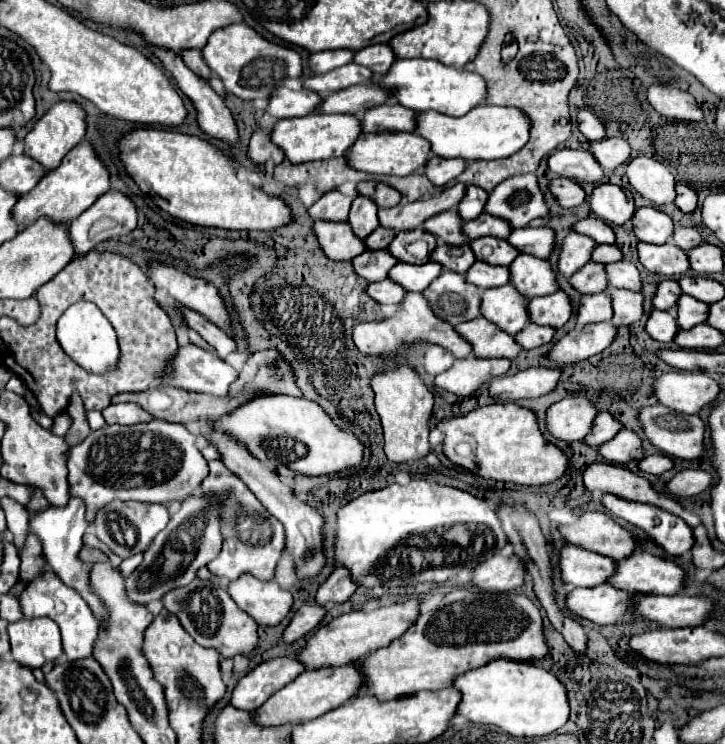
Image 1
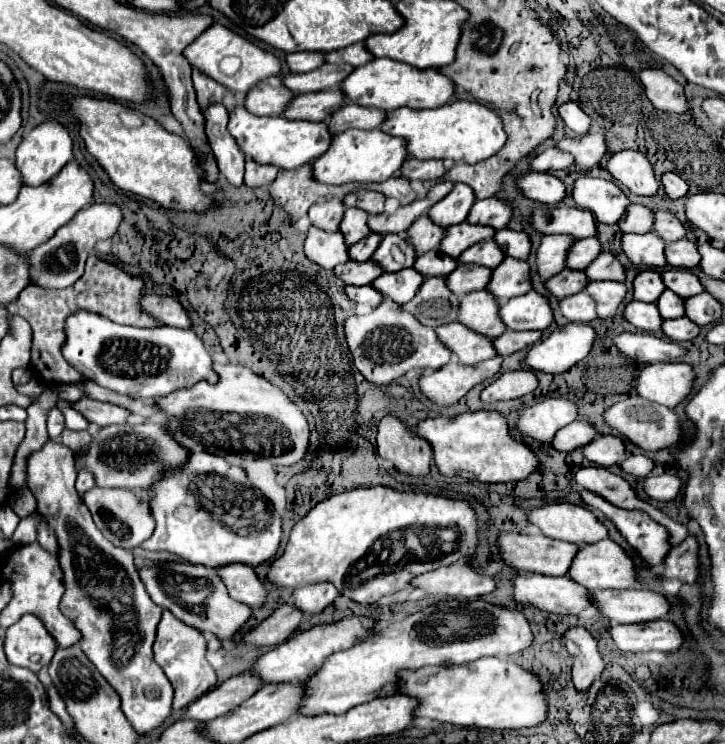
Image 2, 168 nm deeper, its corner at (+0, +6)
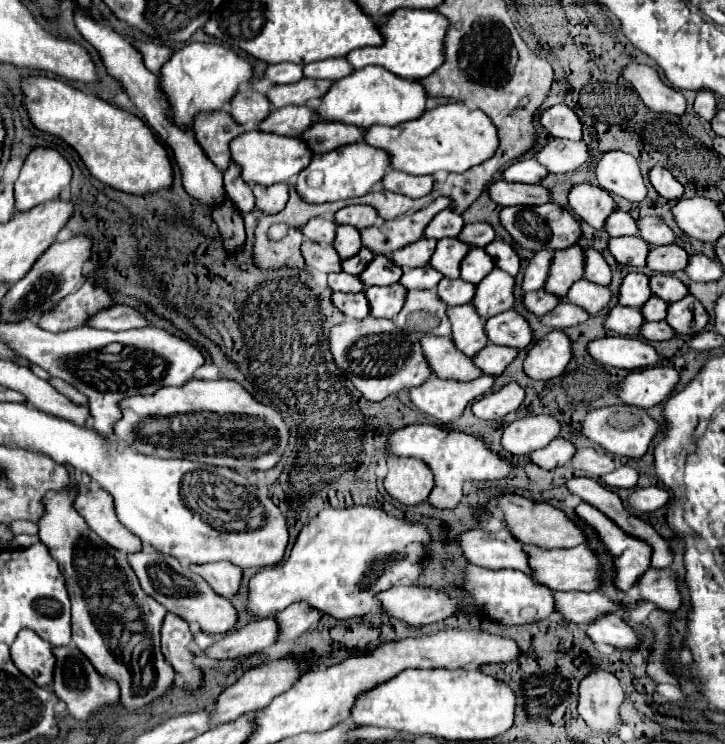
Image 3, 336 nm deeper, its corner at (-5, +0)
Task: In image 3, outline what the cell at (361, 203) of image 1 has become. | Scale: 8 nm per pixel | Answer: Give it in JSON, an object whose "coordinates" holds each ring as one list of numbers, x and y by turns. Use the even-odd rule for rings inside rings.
{"coordinates":[[338,225,336,239,334,239,334,247,336,247,340,259,354,257,362,249,360,231,356,227,352,227,352,225]]}

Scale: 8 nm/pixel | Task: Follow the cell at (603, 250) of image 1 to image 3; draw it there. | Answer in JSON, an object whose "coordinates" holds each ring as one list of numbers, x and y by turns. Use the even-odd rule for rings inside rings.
{"coordinates":[[574,245,568,249,560,249,554,253,550,275,546,281,546,287,556,293,558,297,564,297,574,281,580,281,584,277,584,249]]}

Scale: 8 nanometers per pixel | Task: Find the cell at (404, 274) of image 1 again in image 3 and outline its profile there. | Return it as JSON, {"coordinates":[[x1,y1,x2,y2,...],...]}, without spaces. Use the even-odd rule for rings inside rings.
{"coordinates":[[394,283,394,285,388,285,388,287,368,287,364,291,368,303,370,303,370,309,372,309,372,317,388,317,388,319,394,319,400,309,404,307,404,301,406,301,406,295,408,295,408,289,400,283]]}

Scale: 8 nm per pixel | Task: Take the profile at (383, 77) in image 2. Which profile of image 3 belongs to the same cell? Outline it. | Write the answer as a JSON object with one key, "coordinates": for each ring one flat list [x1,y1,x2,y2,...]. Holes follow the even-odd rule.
{"coordinates":[[364,67,332,85,322,97,322,105,316,109,322,119,334,119,368,129,368,125,398,125,412,121,426,111,428,93,420,81,408,81,388,73,382,67]]}

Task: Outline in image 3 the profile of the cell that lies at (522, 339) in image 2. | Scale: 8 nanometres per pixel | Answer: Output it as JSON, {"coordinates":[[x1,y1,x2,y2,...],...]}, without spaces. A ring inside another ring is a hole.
{"coordinates":[[486,345,484,351,480,351,474,361,476,365,484,371,484,373,496,373,500,375,510,363,512,359,516,359,520,349,514,349,514,347,506,347,506,345]]}

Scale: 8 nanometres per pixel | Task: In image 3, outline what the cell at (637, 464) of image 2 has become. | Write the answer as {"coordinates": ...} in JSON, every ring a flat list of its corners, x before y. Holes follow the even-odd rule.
{"coordinates":[[624,465,624,467,618,467,616,471,608,473,606,477,600,479,604,485,608,487,636,487,638,483,638,471]]}

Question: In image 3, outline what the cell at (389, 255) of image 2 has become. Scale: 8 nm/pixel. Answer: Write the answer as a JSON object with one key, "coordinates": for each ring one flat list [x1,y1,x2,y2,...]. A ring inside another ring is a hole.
{"coordinates":[[386,255,374,257,374,261,360,273,360,279,364,279,366,287,372,285,392,285,398,283,402,277,402,269]]}

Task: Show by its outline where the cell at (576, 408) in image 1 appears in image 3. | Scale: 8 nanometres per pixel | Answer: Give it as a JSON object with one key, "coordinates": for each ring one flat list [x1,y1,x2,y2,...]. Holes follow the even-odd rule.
{"coordinates":[[538,415,538,417,524,417,510,423,504,429,502,445,506,451,514,455,526,455,546,447,552,439,558,437,562,425,552,415]]}

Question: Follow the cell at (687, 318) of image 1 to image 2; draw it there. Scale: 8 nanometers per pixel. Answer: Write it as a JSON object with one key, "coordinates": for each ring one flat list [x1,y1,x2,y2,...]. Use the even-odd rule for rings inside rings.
{"coordinates":[[665,289,655,305,657,305,663,319,677,319,677,317,685,315,683,313,683,299,679,299,679,295,675,295,673,291]]}

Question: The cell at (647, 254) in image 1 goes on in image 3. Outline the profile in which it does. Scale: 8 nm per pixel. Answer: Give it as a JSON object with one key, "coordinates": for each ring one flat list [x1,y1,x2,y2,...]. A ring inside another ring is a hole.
{"coordinates":[[616,237,616,239,610,239,608,249,614,255,614,259,622,265,646,267,650,247,642,237]]}

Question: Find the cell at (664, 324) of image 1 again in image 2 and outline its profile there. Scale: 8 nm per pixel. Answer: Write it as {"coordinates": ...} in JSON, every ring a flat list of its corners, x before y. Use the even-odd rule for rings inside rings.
{"coordinates":[[631,301,623,309,623,317,627,323,631,323,633,327,637,327,639,331,645,331,645,333,659,331,661,323,663,323,659,311,655,309,655,303]]}

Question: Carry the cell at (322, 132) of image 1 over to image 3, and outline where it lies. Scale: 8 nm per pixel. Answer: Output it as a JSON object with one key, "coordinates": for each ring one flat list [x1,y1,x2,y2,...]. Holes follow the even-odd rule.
{"coordinates":[[252,129,242,133,240,137,230,141,230,153,232,161,242,165,242,177,246,183,260,183,260,185,274,185,274,183,286,183,290,185,294,177,308,165,314,157,314,151,308,147,308,143,300,137,286,137,276,133,264,133,260,129]]}

